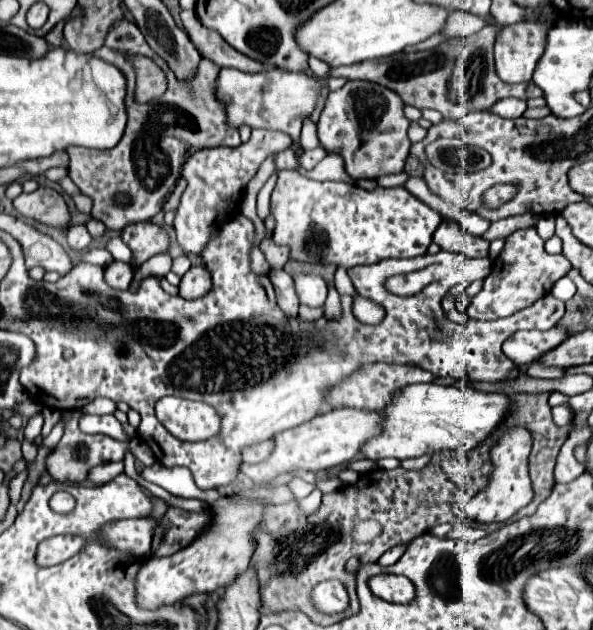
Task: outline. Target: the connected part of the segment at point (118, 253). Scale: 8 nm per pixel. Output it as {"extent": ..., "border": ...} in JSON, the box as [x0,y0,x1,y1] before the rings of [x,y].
{"extent":[105,238,131,262],"border":[[[109,238],[107,240],[107,244],[105,244],[105,248],[113,254],[113,258],[115,260],[121,260],[121,262],[127,262],[129,258],[131,258],[131,250],[119,240],[119,238]]]}

